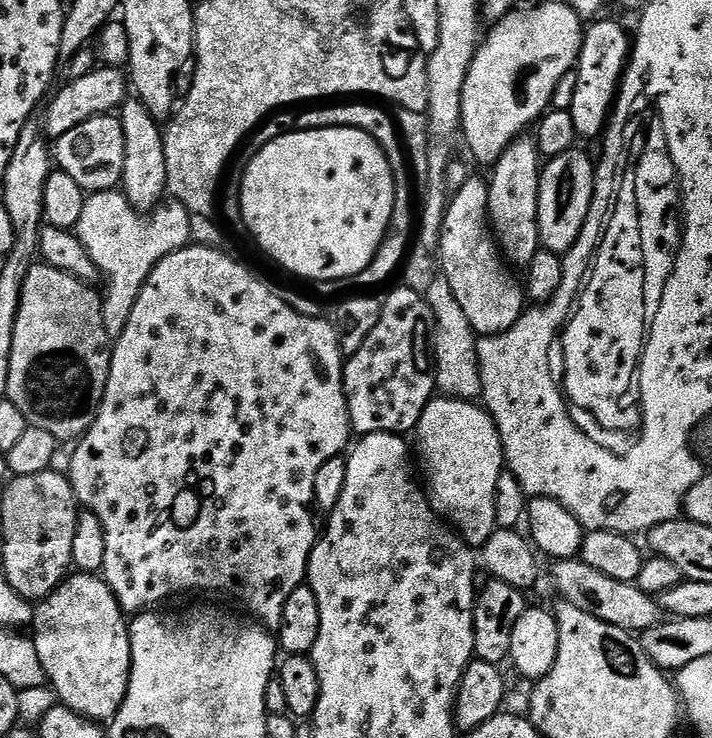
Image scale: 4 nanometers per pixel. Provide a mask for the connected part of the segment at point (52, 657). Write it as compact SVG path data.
M72 574L65 578L45 600L41 600L35 605L30 637L37 646L38 658L41 659L42 669L47 676L47 683L56 692L59 703L65 704L67 708L74 710L78 714L82 714L87 720L110 722L116 717L116 712L122 706L122 702L128 693L128 679L132 677L132 638L126 613L120 607L120 603L114 598L110 586L103 578L96 574Z

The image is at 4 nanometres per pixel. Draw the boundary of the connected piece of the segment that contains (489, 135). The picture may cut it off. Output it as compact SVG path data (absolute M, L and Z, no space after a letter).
M556 2L556 4L540 4L537 8L528 8L525 12L521 10L513 10L508 15L503 16L502 19L495 21L491 25L492 28L483 37L482 43L473 54L472 64L468 68L468 73L465 76L464 89L461 92L461 118L460 128L462 129L462 140L468 143L468 148L472 151L472 156L480 164L488 164L487 166L495 165L497 157L501 155L509 147L513 140L517 139L521 134L533 127L539 121L540 117L545 112L549 111L552 95L558 86L558 82L562 82L562 78L569 75L576 67L576 60L580 56L580 44L584 41L584 32L582 31L582 17L577 12L572 11L570 8L565 8L563 3Z

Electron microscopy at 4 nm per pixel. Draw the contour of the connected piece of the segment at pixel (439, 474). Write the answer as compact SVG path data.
M433 398L422 410L415 436L414 448L420 451L424 463L423 483L433 510L441 520L454 526L469 548L483 549L485 542L498 531L494 502L498 478L506 471L500 431L492 415L471 400Z

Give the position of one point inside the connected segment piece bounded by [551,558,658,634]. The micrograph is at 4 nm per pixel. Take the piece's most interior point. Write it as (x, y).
(620, 604)

